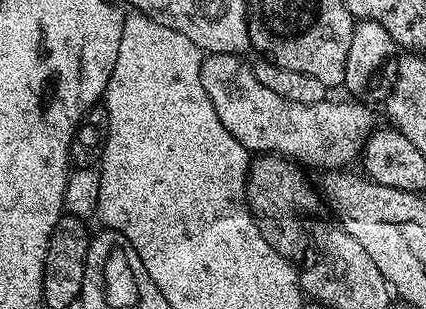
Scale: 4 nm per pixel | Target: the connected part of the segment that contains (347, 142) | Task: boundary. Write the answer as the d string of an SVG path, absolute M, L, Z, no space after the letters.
M206 54L201 60L201 80L203 89L215 105L215 113L219 113L219 121L227 125L227 129L250 151L250 153L272 153L282 157L292 157L298 164L309 167L321 167L320 169L345 169L349 162L360 156L361 149L366 139L373 134L375 124L373 115L361 104L361 101L349 101L353 103L316 103L315 105L303 105L295 101L287 101L279 97L279 93L271 93L267 85L262 85L255 77L252 66L240 54L214 55Z

